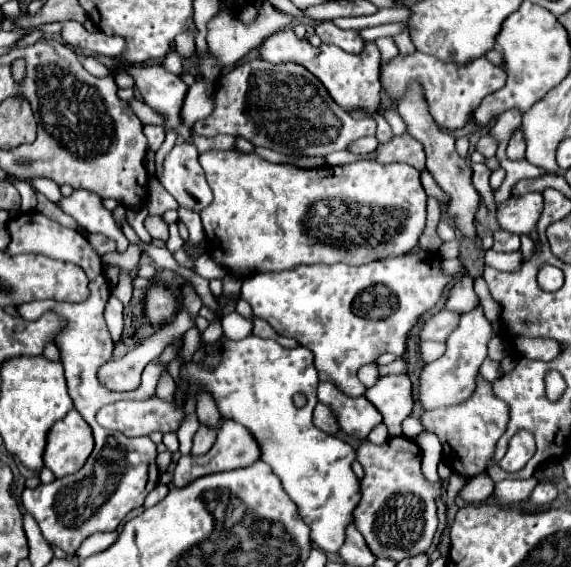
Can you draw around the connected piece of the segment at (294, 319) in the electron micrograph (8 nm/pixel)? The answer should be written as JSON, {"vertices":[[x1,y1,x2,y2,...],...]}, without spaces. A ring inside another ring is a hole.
{"vertices":[[421,249,415,255,399,255,359,267,345,263,297,265,279,273,255,273,243,281,241,297,251,305,253,315,269,321,279,335,293,337,299,345,313,351,319,381,329,381,343,393,357,397,365,393,365,387,357,381,359,367,375,363,381,353,393,353,397,357,403,355,407,333,413,329,417,319,439,301,449,283,451,275,443,275,439,269,439,253]]}

